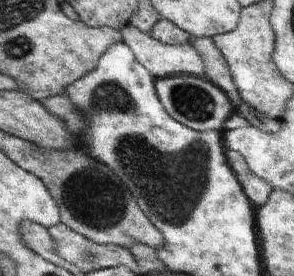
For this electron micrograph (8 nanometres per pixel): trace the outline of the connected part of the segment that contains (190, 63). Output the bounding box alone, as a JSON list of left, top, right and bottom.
[119,24,205,78]

